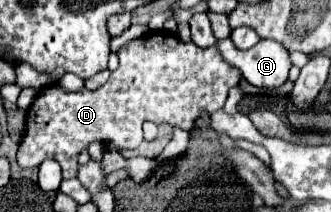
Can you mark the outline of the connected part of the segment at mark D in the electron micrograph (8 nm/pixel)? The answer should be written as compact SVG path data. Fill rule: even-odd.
M153 33L143 35L135 39L133 43L119 49L119 67L111 73L109 81L101 85L95 91L81 89L75 93L63 91L59 85L43 87L33 101L33 105L27 109L27 129L25 137L17 151L17 163L19 167L39 167L45 159L55 159L61 169L63 177L75 177L77 175L77 155L91 143L91 141L113 141L121 151L125 149L137 149L141 143L141 125L143 121L155 121L155 123L171 123L185 131L189 131L195 123L195 119L201 115L201 111L215 113L223 109L227 101L227 91L235 87L241 79L239 69L229 67L215 47L201 49L195 43L181 43L171 33Z

